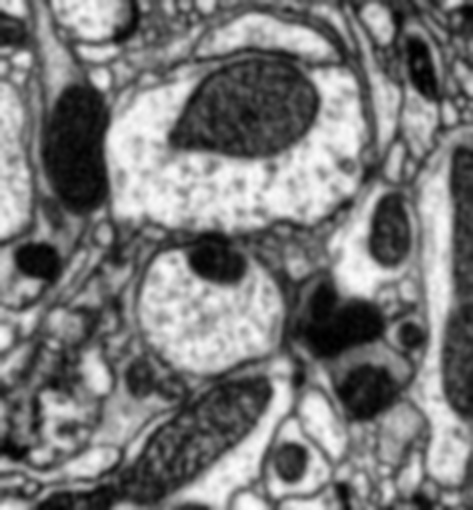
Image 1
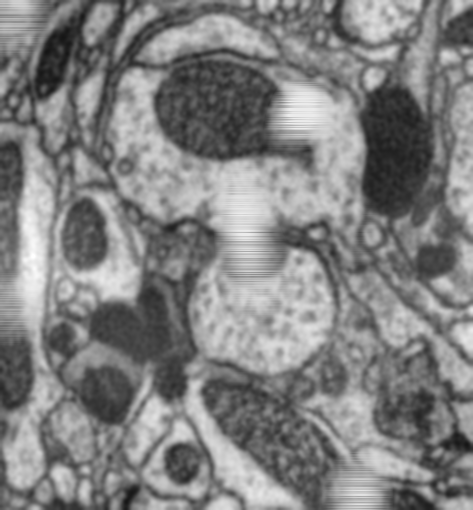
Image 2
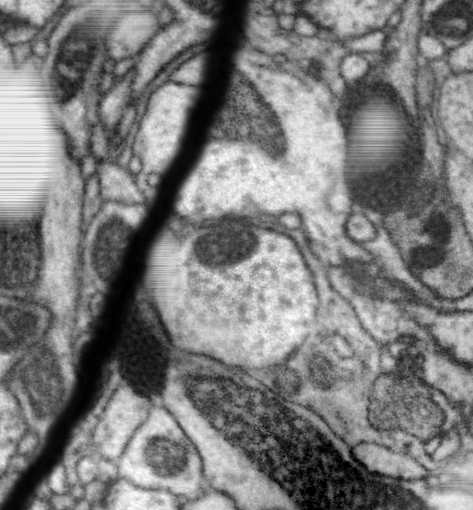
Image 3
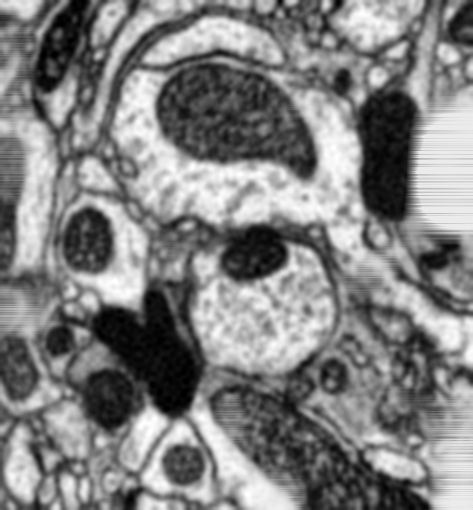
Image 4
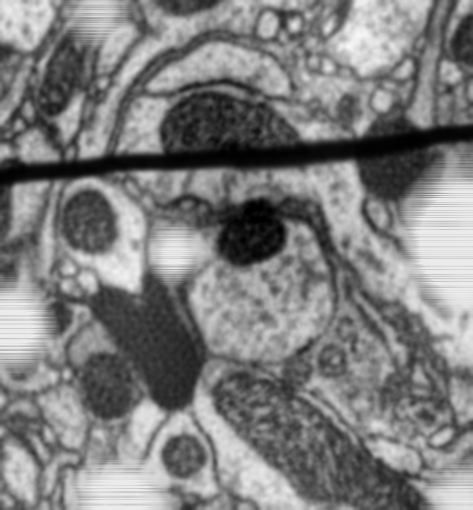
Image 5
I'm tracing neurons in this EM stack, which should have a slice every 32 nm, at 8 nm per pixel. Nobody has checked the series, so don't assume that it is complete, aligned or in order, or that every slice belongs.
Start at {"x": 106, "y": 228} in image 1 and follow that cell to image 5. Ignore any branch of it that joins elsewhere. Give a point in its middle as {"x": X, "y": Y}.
{"x": 376, "y": 210}

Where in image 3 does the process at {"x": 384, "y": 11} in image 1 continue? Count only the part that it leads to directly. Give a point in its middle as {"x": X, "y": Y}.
{"x": 136, "y": 28}

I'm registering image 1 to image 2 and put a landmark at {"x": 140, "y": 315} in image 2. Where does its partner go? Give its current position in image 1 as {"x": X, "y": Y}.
{"x": 332, "y": 315}

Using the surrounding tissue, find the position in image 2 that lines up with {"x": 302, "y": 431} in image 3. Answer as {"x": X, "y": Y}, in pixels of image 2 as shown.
{"x": 308, "y": 434}

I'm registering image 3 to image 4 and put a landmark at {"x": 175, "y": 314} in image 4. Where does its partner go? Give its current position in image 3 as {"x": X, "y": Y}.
{"x": 142, "y": 298}

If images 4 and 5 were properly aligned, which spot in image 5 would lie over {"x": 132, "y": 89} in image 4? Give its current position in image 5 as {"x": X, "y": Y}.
{"x": 135, "y": 115}

